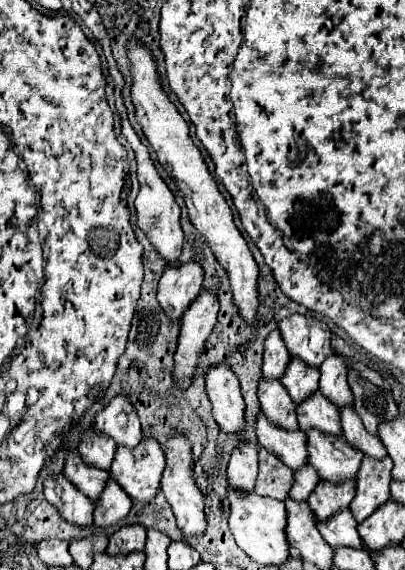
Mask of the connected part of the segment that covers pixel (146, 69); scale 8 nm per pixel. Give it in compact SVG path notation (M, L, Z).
M132 39L128 45L128 57L132 63L132 77L134 77L132 103L136 107L136 119L142 125L142 131L144 131L146 139L150 141L152 149L156 151L158 161L164 163L164 169L174 179L174 183L176 183L176 187L178 187L178 191L188 207L188 215L190 215L192 225L206 237L218 263L228 271L234 303L238 305L242 317L248 323L256 323L254 315L256 315L256 307L258 307L258 289L256 289L258 265L256 265L244 237L240 235L238 227L234 225L232 209L228 207L224 195L218 191L216 181L208 173L208 167L206 167L198 147L190 139L186 121L182 119L182 115L176 111L176 107L168 101L166 93L162 91L152 53L142 43Z

